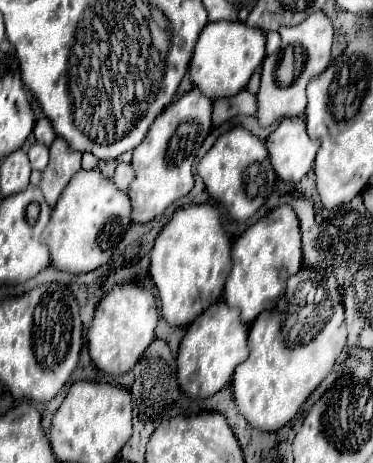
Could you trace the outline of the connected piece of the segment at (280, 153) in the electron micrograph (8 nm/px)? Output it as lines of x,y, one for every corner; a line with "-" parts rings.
284,119
268,135
266,147
276,175
286,183
298,183
314,165
318,143
308,137
304,121

